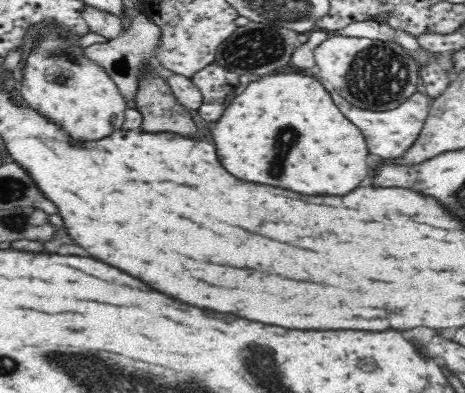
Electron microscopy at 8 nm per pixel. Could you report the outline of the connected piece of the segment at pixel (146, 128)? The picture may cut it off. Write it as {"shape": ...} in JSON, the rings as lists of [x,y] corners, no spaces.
{"shape":[[[144,72],[140,78],[136,108],[142,114],[142,132],[146,134],[170,132],[184,138],[196,136],[196,124],[190,114],[174,98],[166,78],[160,78],[156,72]]]}

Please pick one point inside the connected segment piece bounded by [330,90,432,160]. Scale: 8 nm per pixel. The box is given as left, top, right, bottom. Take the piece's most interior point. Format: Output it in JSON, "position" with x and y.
{"position":[389,134]}

